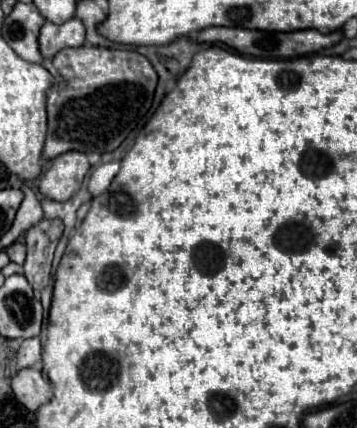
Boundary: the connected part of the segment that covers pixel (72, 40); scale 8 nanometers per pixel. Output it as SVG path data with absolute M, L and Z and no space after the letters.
M69 19L63 25L45 23L41 27L39 45L45 59L53 59L65 47L81 47L85 43L85 27L81 19Z

